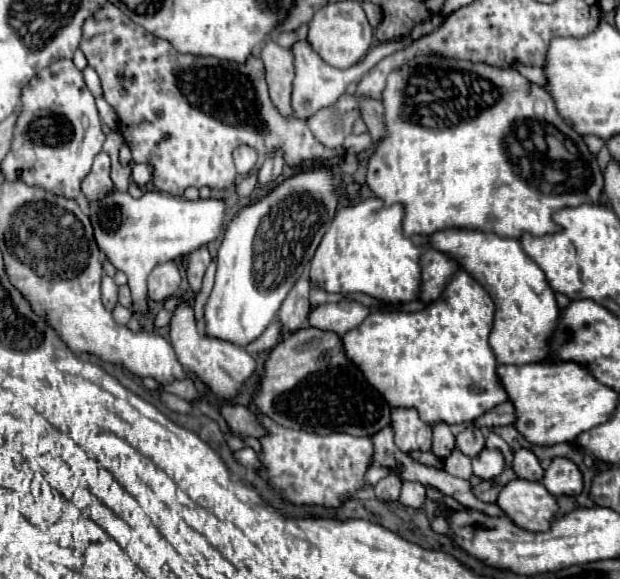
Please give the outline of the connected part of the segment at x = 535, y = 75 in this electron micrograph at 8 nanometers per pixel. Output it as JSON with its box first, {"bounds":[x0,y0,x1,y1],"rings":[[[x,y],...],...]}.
{"bounds":[512,63,546,85],"rings":[[[514,63],[512,65],[514,69],[518,69],[528,81],[532,81],[532,83],[536,83],[536,85],[544,85],[546,83],[546,77],[544,77],[544,71],[540,69],[540,67],[528,67],[528,65],[524,65],[524,63]]]}

